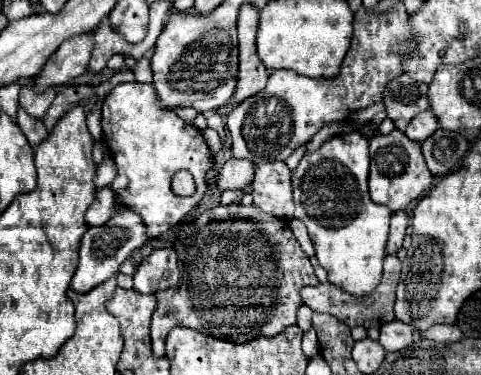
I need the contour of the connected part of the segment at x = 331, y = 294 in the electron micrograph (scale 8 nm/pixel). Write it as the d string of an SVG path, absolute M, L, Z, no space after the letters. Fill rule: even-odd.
M388 255L384 259L384 277L382 277L380 285L374 289L374 293L368 295L366 299L352 299L352 295L338 291L338 287L334 287L330 283L318 283L316 287L302 287L300 297L302 297L302 303L308 305L312 311L334 315L338 321L346 323L348 327L356 327L356 325L362 325L366 329L380 327L384 323L394 321L394 301L396 301L398 277L400 277L400 259L396 255Z

